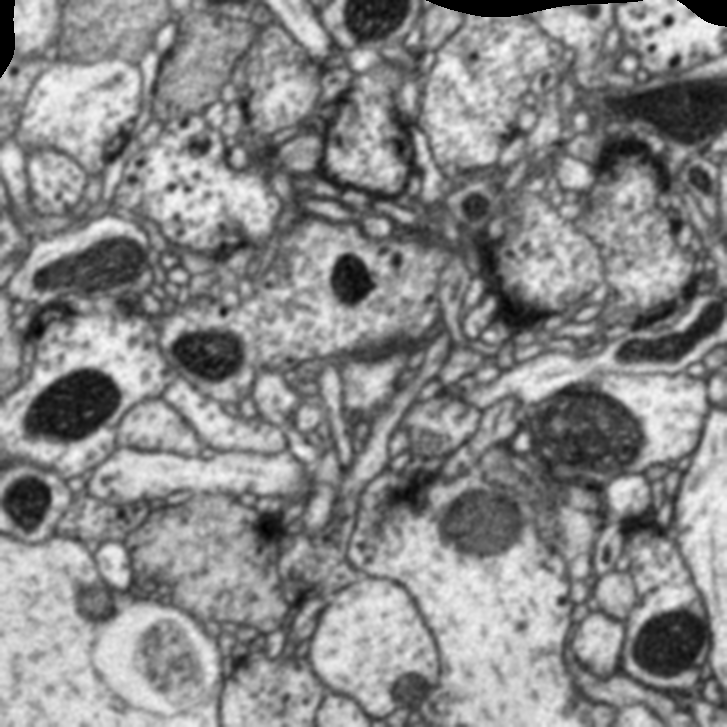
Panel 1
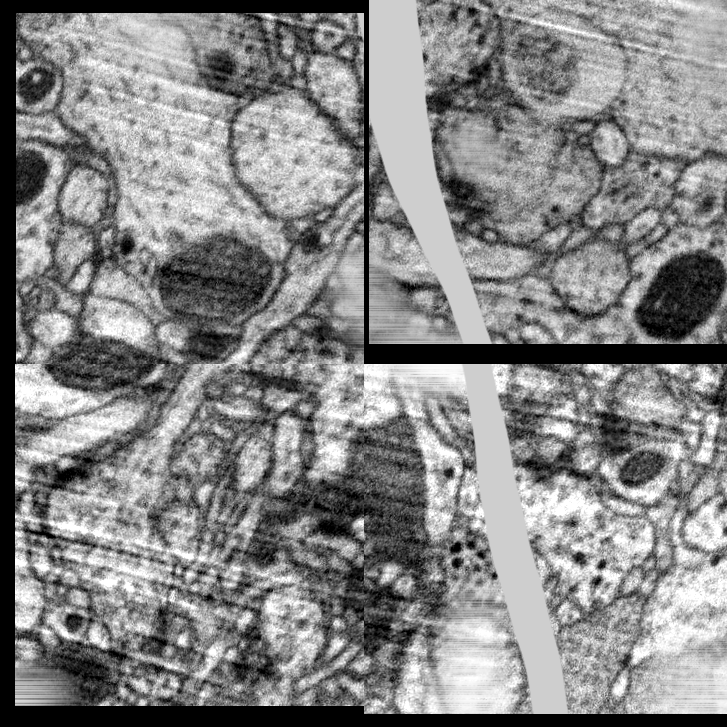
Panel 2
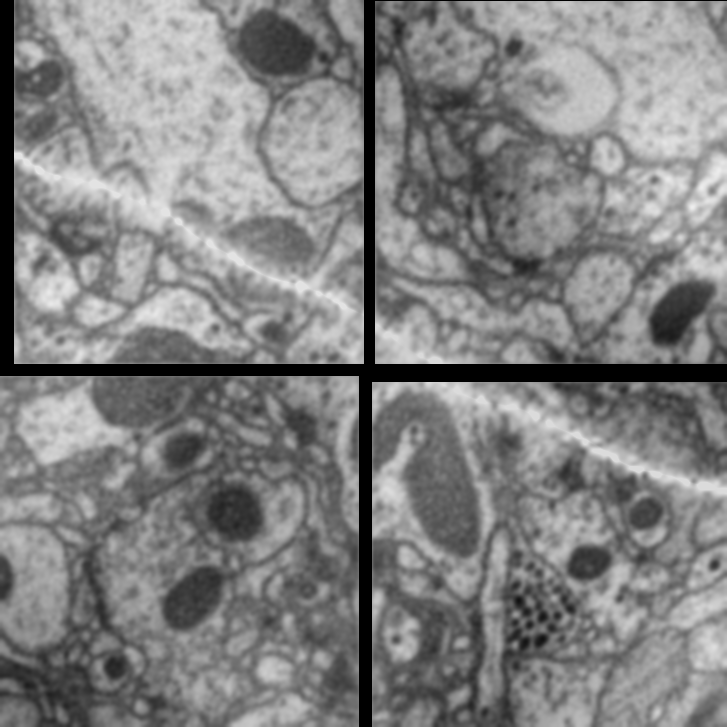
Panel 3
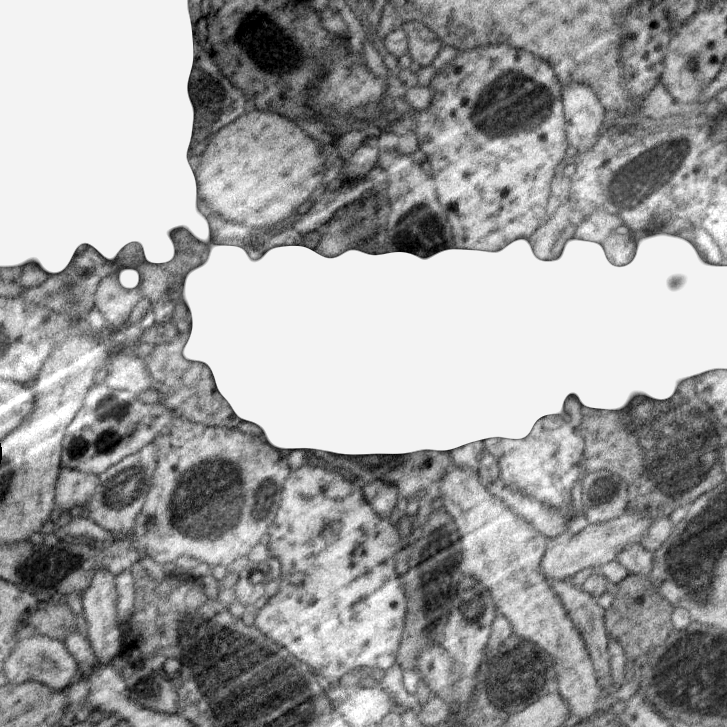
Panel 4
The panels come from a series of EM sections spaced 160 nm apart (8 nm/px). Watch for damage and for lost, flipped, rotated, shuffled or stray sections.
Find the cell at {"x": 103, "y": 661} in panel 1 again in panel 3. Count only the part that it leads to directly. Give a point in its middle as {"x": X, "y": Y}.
{"x": 595, "y": 35}

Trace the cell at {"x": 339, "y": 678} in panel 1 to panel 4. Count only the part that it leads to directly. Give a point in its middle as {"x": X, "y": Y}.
{"x": 258, "y": 169}

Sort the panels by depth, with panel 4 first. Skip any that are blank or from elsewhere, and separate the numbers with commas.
4, 3, 2, 1

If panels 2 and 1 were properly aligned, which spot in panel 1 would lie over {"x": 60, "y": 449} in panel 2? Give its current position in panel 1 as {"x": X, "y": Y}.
{"x": 660, "y": 343}

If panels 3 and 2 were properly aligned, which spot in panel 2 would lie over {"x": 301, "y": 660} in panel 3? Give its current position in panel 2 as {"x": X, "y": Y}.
{"x": 242, "y": 625}

